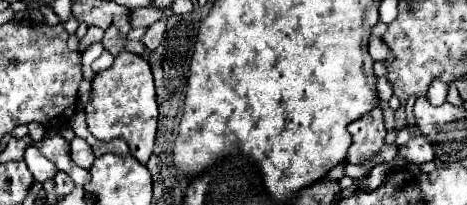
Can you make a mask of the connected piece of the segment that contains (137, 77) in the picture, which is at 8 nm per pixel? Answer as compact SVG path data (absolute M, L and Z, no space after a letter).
M121 52L109 70L99 72L91 82L91 98L85 106L89 132L101 142L121 138L129 144L131 156L147 164L157 132L157 102L149 62L143 56Z

